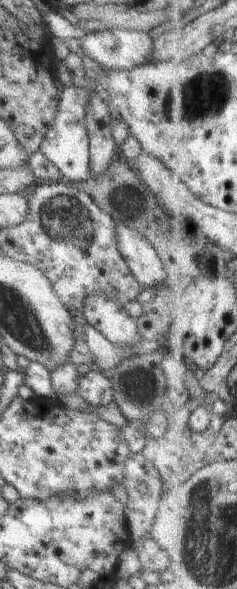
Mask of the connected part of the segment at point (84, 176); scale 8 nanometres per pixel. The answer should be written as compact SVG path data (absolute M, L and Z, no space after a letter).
M71 86L59 92L58 112L40 146L41 153L62 174L65 182L84 182L91 178L89 137L85 126L85 113L92 91L88 88Z

